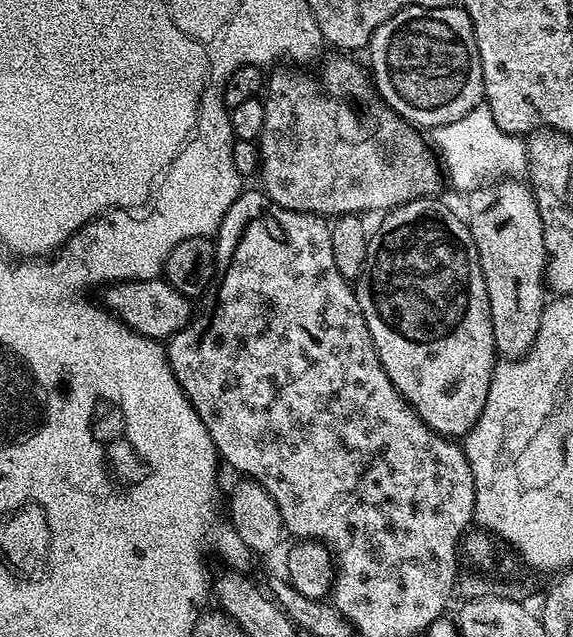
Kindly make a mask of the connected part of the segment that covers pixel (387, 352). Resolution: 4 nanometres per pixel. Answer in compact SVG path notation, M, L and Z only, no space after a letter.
M433 197L413 199L409 203L393 208L382 218L385 220L378 225L377 232L374 230L369 236L365 274L359 280L357 300L359 301L359 309L367 321L371 341L379 353L379 361L383 365L387 377L395 385L395 389L413 406L415 413L431 430L457 441L469 434L470 429L479 421L483 407L487 405L487 393L491 389L491 377L498 353L491 325L491 309L487 301L487 281L483 277L479 253L475 249L475 241L469 232L468 222L462 216L460 219L455 212L448 211L443 204L436 203L437 201Z

